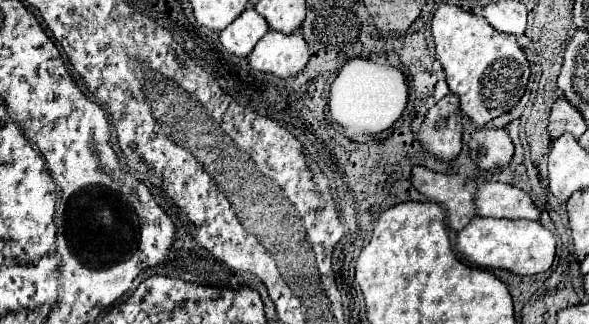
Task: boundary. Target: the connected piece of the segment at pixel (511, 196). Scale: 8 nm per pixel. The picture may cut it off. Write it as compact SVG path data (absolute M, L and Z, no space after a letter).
M484 183L478 187L476 205L482 217L532 221L540 217L540 209L534 205L532 197L526 191L506 183Z

